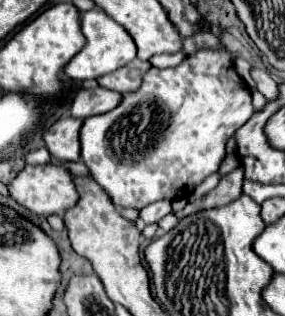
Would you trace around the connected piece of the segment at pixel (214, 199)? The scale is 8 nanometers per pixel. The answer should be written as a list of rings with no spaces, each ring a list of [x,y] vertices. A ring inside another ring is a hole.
[[[239,165],[237,169],[233,169],[231,173],[227,173],[227,175],[221,177],[221,181],[219,181],[219,185],[217,185],[215,191],[211,191],[211,193],[206,194],[205,197],[201,197],[195,203],[189,203],[183,211],[175,213],[175,217],[181,219],[181,217],[187,217],[187,215],[191,215],[195,211],[203,211],[203,209],[209,209],[209,207],[225,205],[225,203],[237,199],[243,193],[241,185],[243,185],[243,171],[241,171],[241,165]]]

